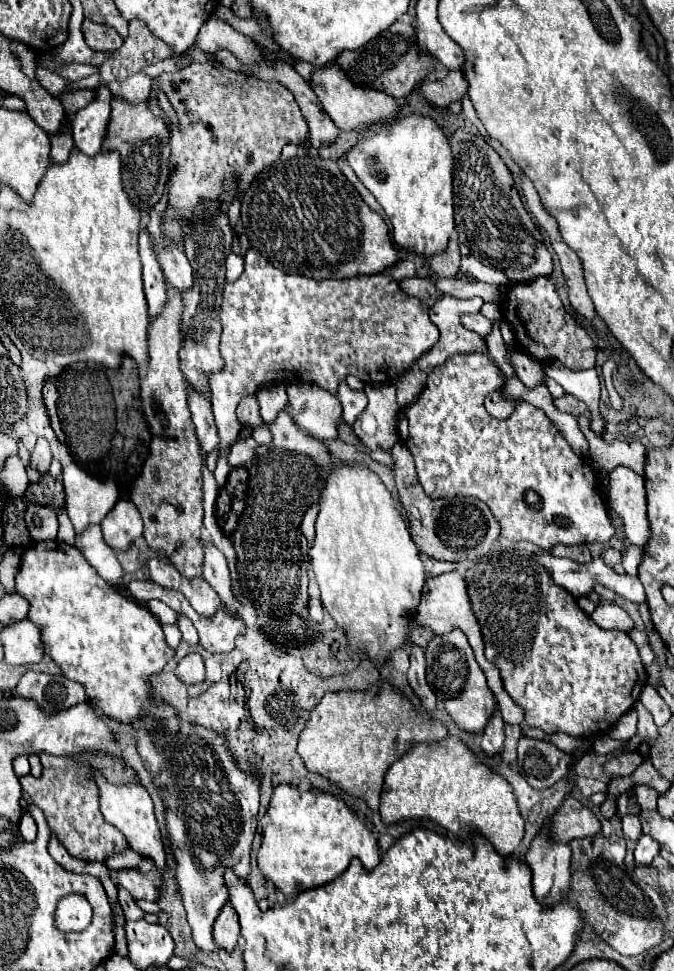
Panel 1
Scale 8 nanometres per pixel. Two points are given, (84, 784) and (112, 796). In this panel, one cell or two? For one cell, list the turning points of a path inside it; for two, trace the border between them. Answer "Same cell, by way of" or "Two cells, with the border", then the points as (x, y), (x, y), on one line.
Two cells, with the border (96, 776), (95, 780), (97, 781), (101, 797), (100, 811), (110, 825), (116, 827), (118, 831), (121, 831), (126, 836), (131, 848)

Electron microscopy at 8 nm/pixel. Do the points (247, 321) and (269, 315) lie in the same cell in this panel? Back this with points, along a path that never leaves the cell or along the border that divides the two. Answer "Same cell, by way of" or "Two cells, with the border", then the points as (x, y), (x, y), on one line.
Same cell, by way of (259, 325)

